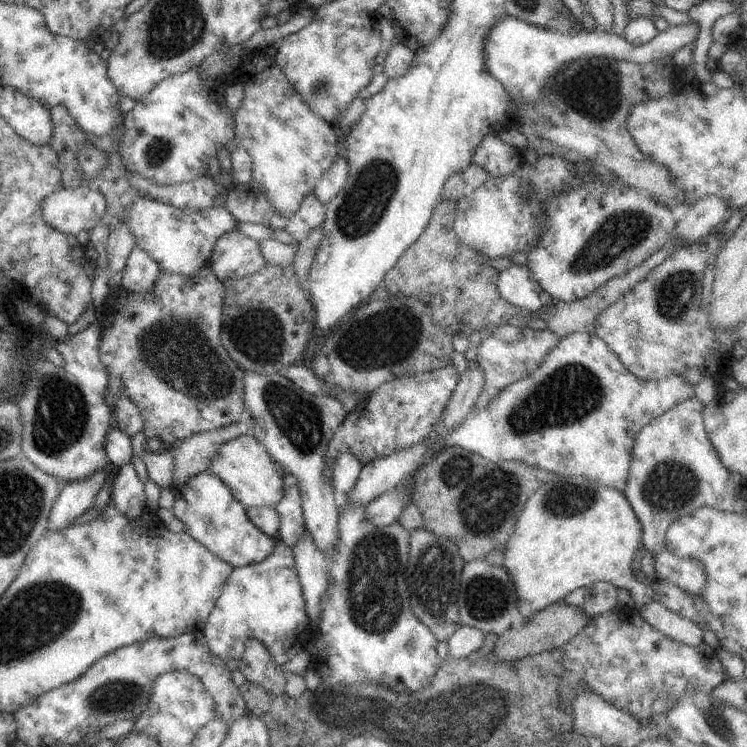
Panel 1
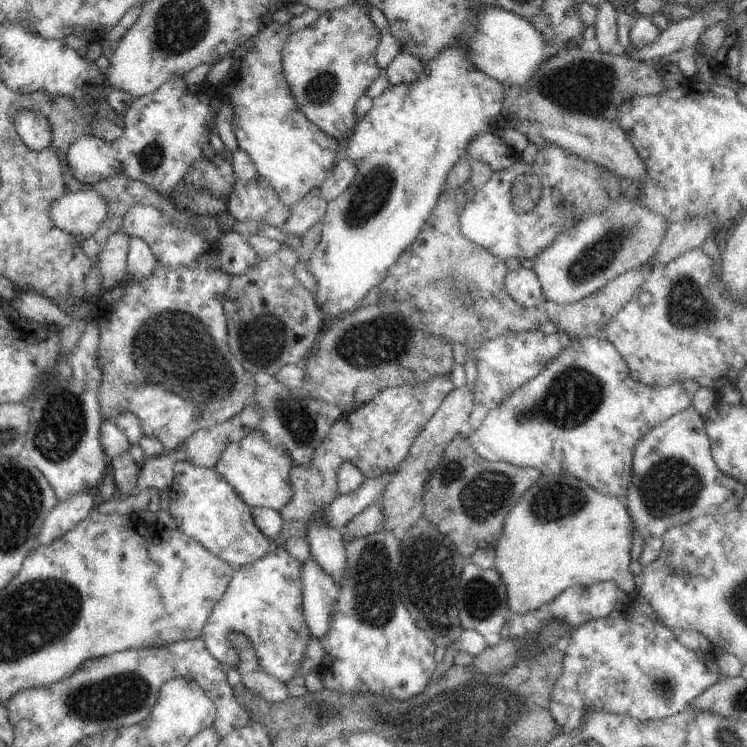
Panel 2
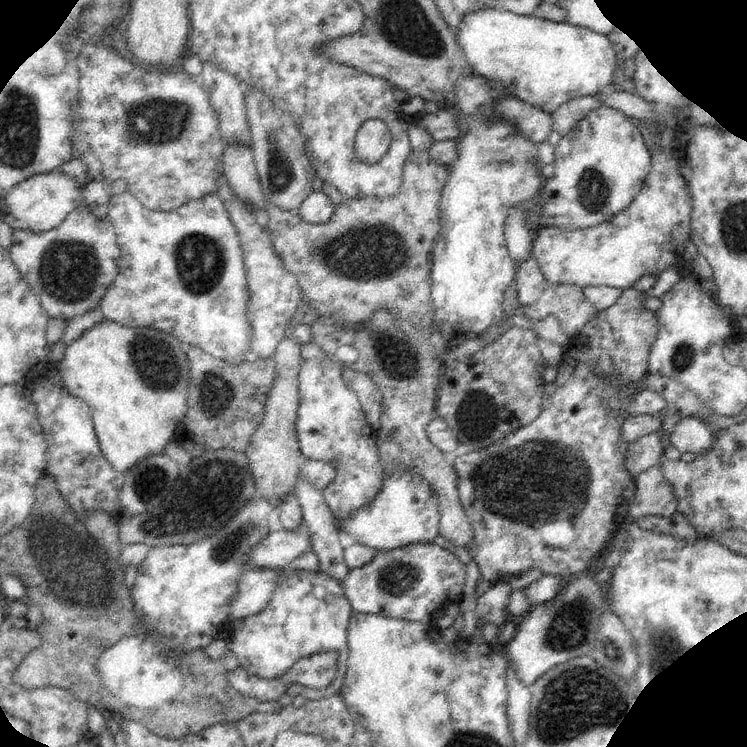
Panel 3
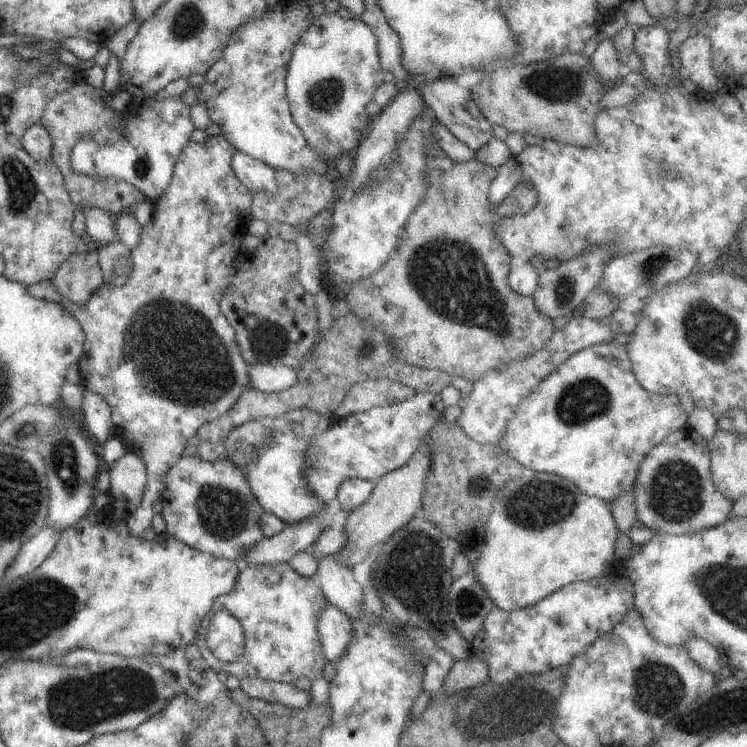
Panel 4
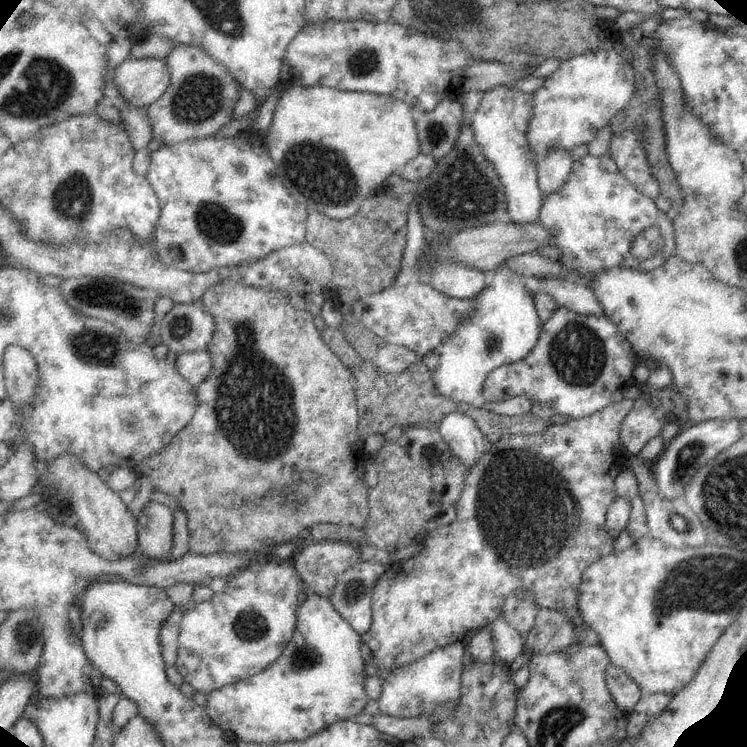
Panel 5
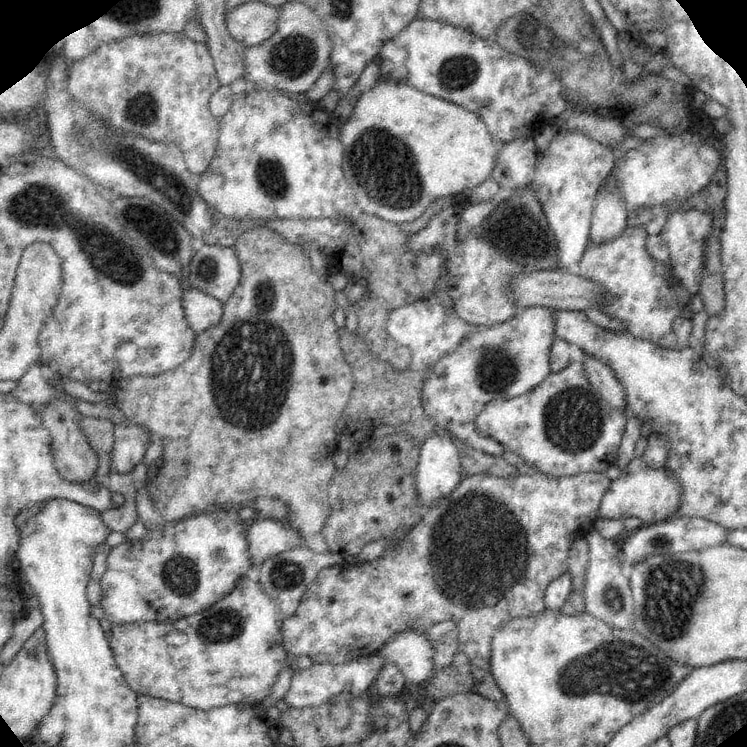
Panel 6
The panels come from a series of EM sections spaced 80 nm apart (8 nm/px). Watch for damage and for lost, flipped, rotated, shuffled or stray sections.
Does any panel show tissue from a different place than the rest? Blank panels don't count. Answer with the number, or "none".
none

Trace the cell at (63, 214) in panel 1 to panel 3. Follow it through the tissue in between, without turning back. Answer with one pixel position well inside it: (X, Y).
(693, 435)

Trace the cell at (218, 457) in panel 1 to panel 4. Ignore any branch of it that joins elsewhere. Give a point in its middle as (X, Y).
(271, 451)

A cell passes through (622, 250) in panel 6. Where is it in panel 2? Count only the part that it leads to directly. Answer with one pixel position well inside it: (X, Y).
(263, 601)

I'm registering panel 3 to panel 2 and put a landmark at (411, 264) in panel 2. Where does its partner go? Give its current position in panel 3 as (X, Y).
(414, 265)

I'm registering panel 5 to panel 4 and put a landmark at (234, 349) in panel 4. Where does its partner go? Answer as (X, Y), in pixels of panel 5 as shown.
(473, 474)

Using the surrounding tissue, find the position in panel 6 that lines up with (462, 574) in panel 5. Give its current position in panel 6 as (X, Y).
(398, 591)

